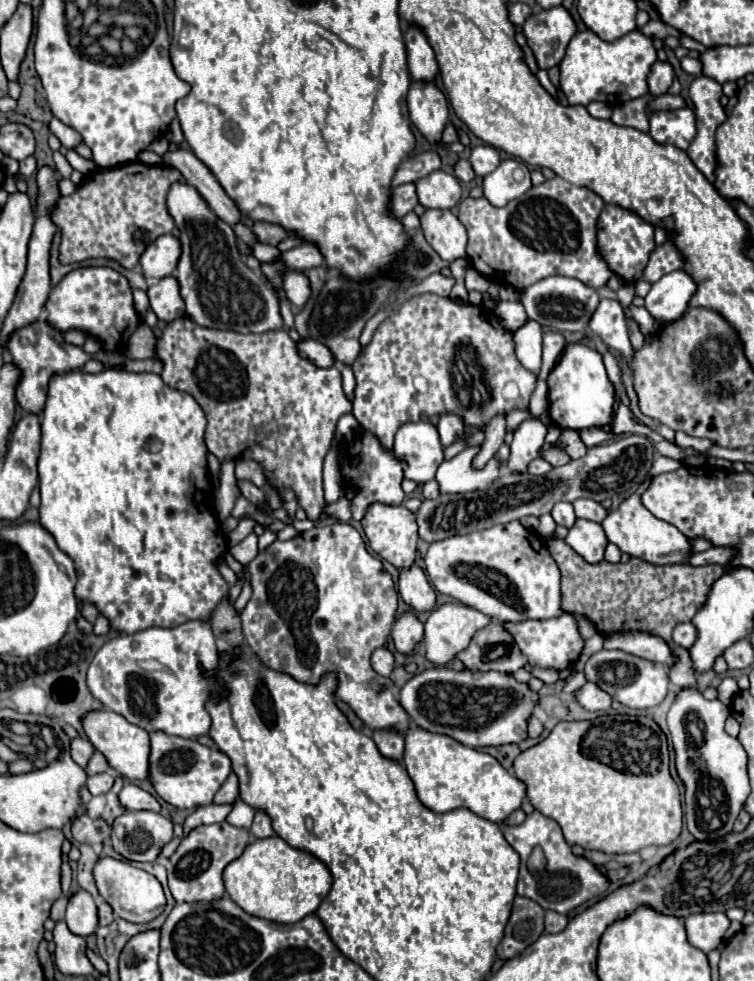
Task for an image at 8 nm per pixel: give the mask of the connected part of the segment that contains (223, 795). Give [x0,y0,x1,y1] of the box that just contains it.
[214,772,238,804]

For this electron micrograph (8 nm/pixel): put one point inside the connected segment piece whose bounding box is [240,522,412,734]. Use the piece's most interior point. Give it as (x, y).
(321, 603)

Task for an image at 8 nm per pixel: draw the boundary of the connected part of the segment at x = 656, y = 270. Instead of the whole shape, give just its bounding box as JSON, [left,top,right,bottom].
[640,242,684,284]

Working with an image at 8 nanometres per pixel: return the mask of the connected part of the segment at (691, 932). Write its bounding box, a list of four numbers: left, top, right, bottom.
[684,912,730,954]

